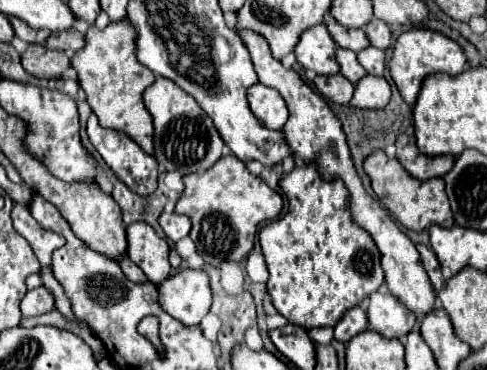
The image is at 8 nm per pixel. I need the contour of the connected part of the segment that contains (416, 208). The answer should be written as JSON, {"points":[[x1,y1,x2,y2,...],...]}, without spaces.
{"points":[[376,149,364,159,364,171,372,181,372,189,380,203,406,227,412,231,424,231,428,225,444,225,452,227,452,211,448,205,448,197,444,193,444,179,430,179,430,181,418,181,406,169,400,165,396,157,388,157,384,151]]}

